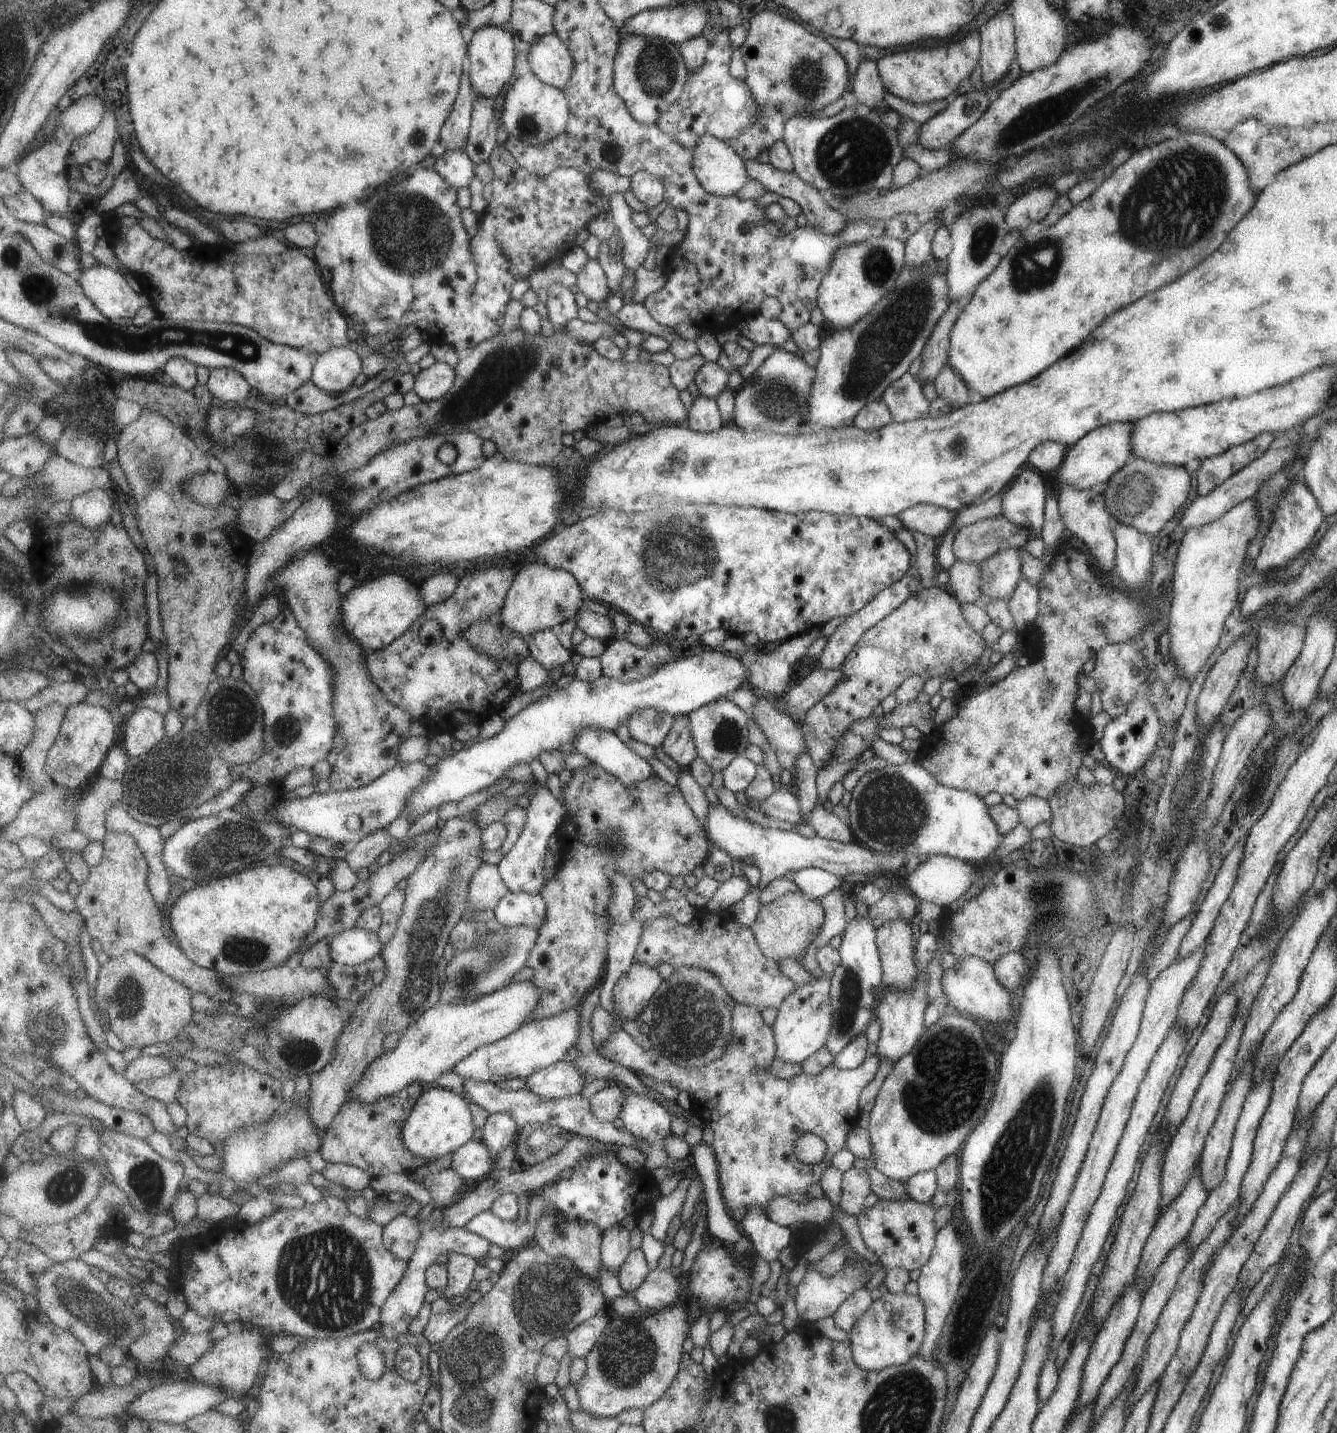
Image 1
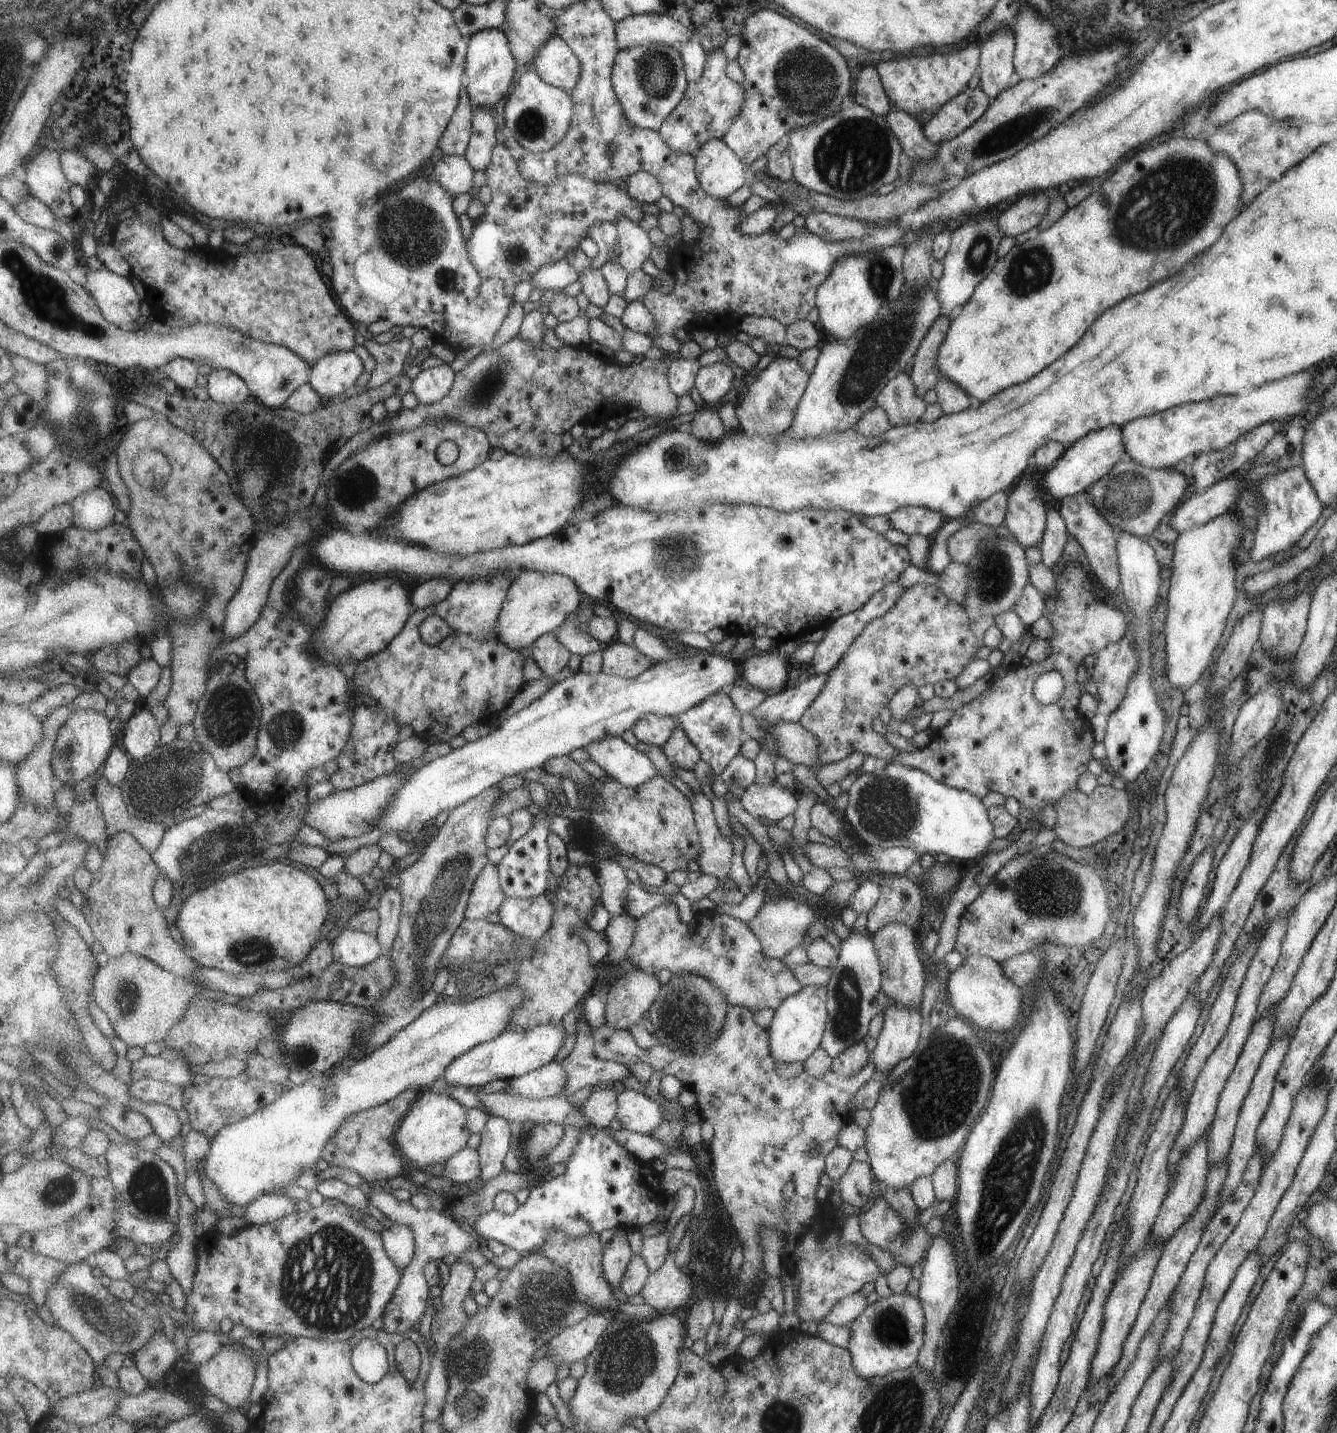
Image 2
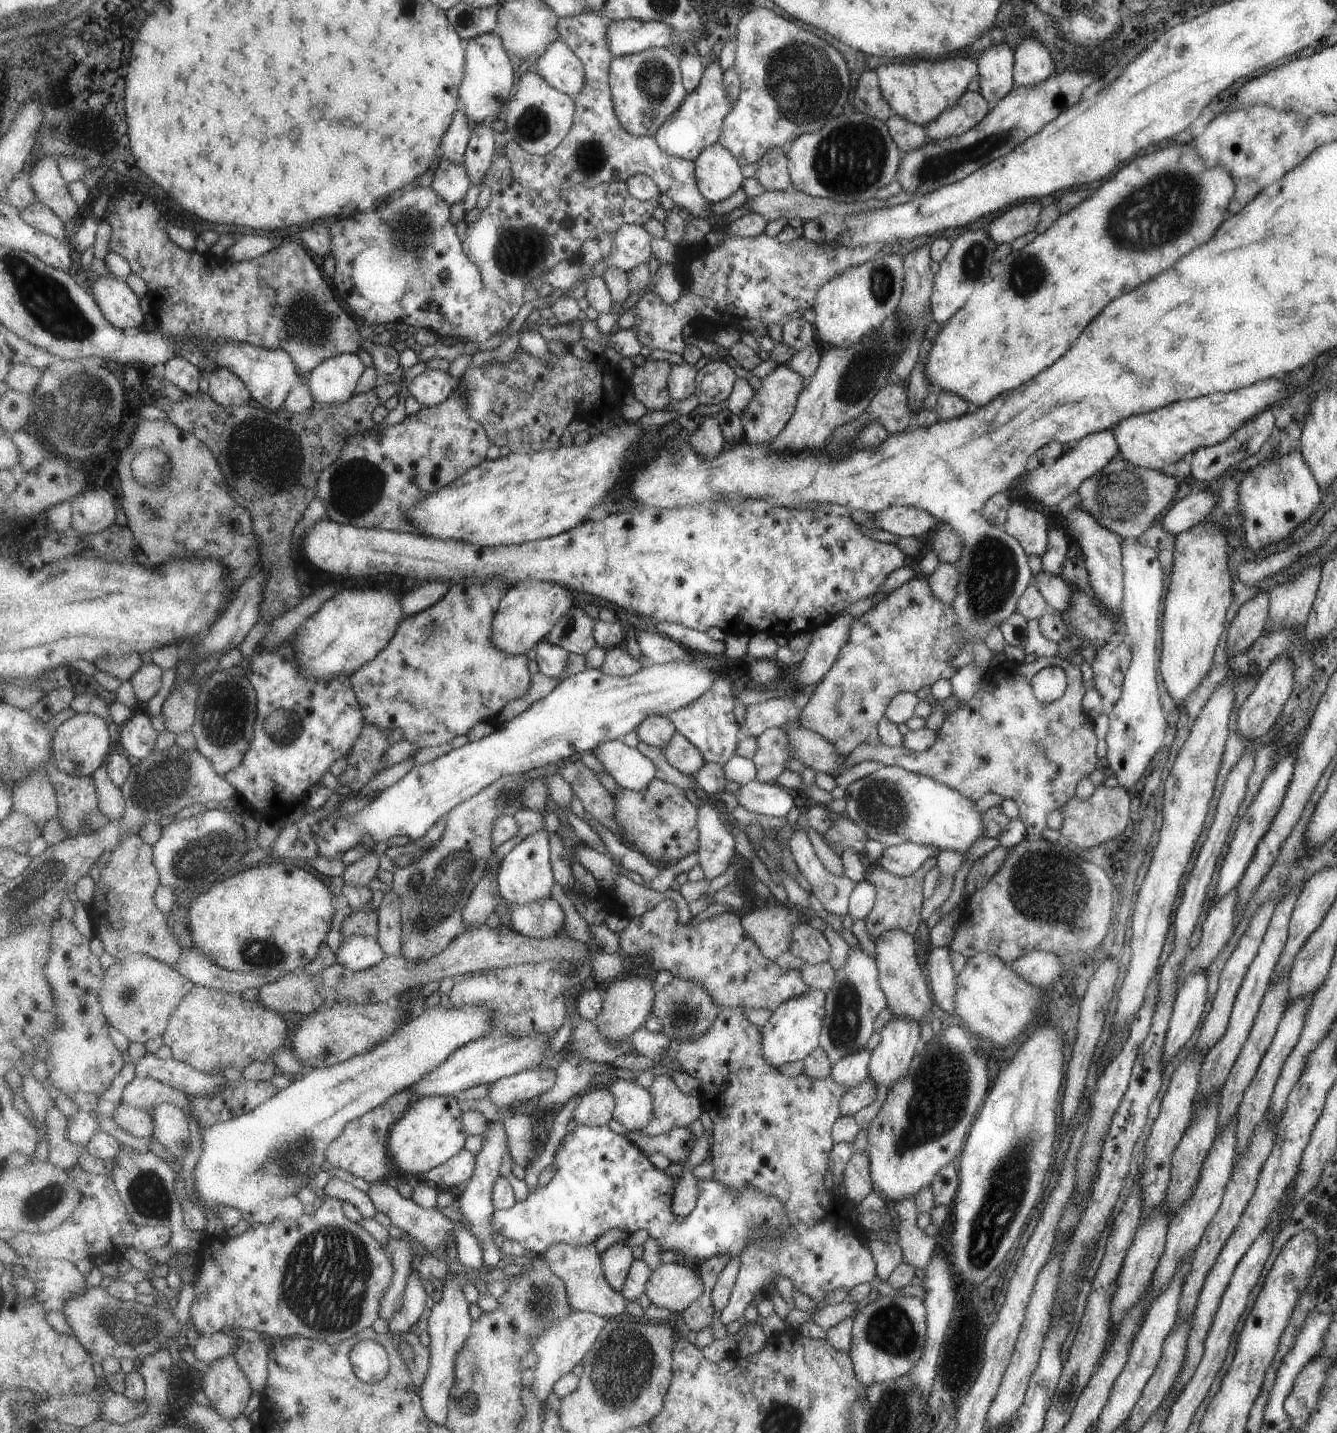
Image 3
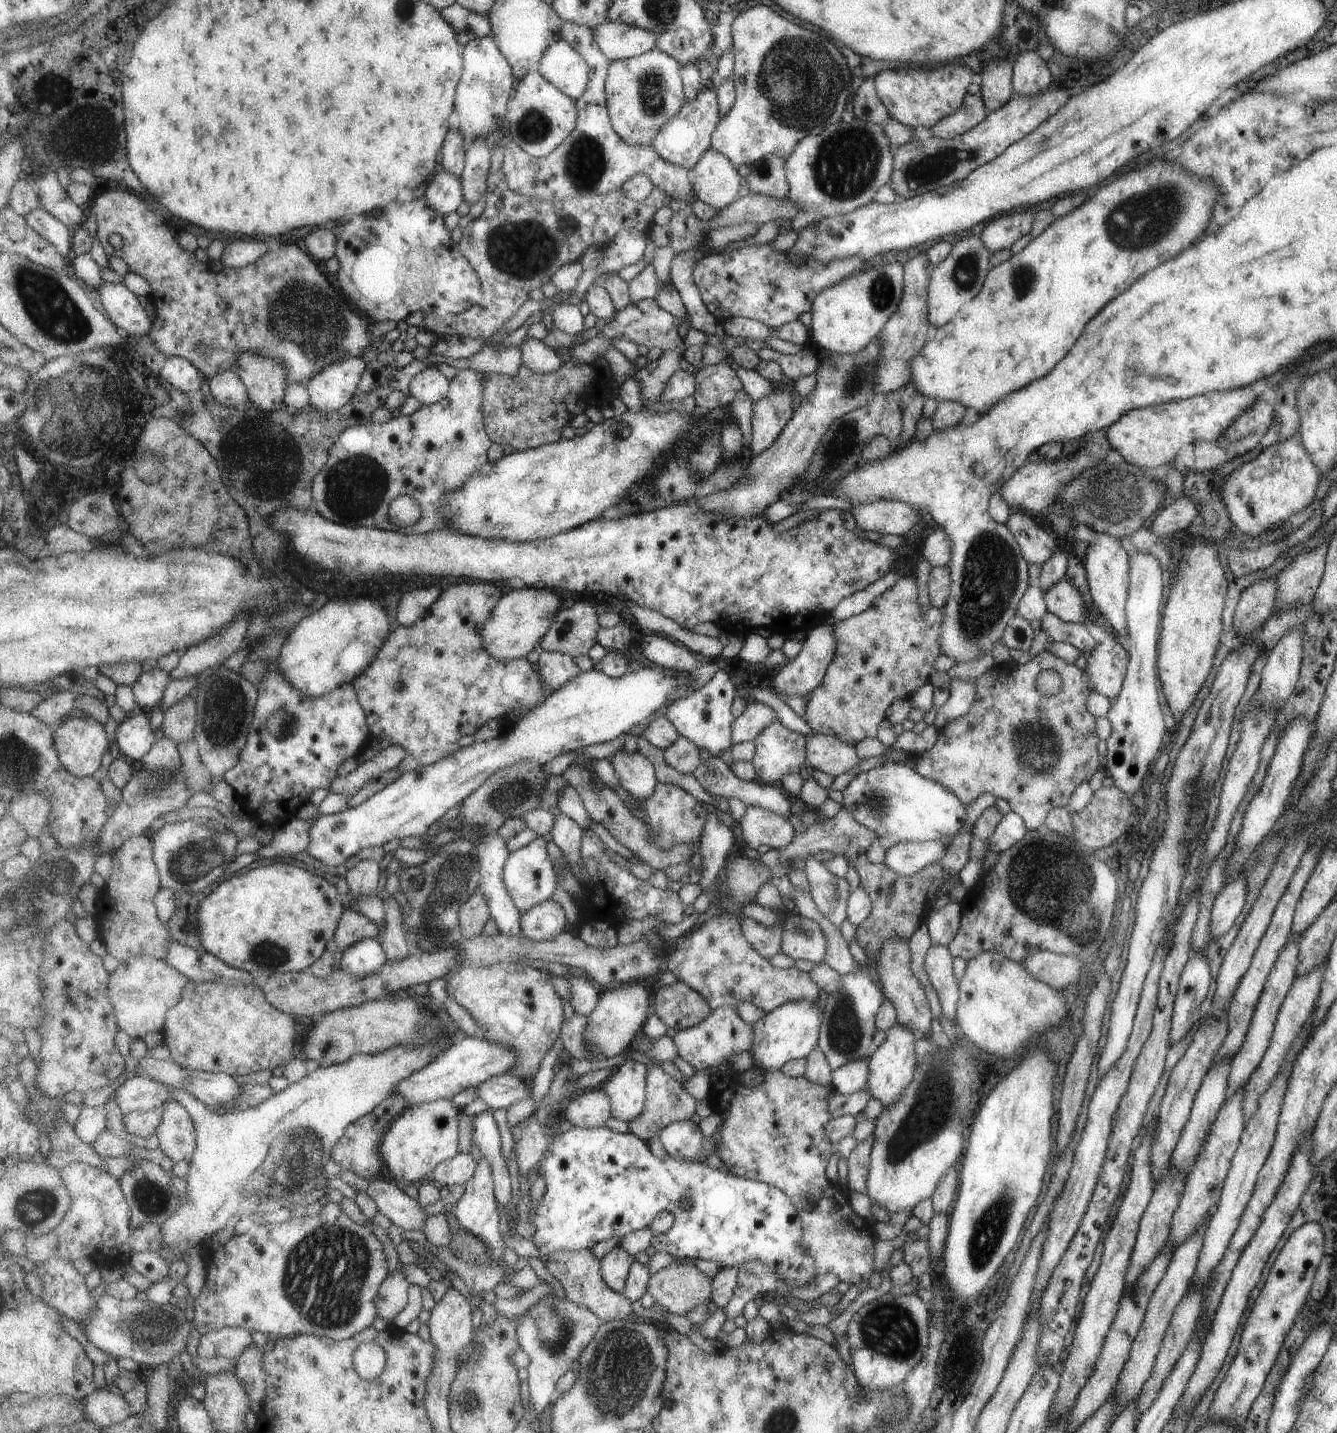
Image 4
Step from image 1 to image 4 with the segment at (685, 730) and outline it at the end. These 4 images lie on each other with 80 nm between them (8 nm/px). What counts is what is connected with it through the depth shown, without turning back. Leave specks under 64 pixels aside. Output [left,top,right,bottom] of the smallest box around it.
[664,736,701,775]

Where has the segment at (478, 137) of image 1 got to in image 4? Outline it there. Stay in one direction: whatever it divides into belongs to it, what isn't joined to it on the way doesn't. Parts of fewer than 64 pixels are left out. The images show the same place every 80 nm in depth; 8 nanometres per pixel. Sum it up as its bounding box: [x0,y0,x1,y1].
[461,138,491,205]

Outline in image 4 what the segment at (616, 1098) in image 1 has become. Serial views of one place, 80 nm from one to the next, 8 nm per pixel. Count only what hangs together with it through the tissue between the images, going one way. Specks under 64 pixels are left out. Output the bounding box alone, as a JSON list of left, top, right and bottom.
[564,1087,612,1127]

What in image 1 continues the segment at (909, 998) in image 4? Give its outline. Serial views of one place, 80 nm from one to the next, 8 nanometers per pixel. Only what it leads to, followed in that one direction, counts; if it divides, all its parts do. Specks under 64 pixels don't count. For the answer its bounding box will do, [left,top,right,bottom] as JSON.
[875,921,917,990]

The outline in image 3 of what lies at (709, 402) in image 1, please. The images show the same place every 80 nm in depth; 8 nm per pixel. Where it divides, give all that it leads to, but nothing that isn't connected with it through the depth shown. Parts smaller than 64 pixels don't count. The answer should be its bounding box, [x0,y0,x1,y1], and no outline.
[690,415,728,460]

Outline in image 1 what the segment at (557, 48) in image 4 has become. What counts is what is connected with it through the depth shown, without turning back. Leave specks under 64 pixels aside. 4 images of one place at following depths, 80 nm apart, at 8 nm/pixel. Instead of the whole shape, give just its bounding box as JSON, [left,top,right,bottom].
[529,33,575,90]

